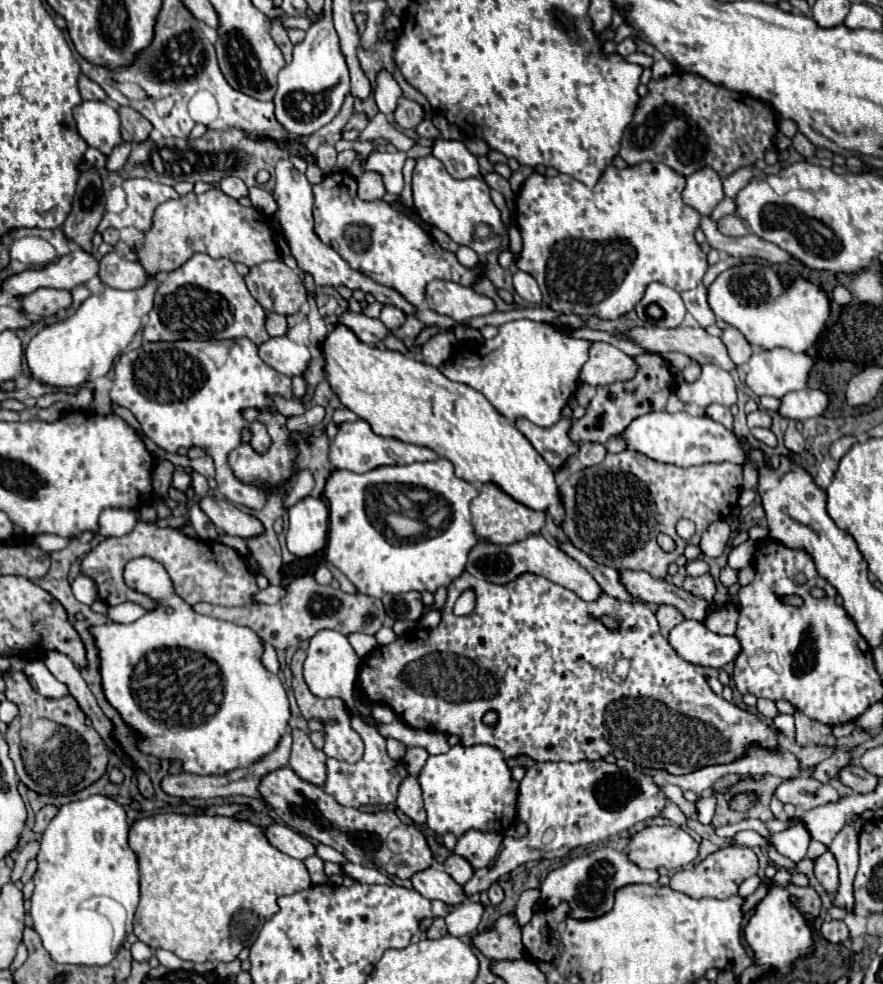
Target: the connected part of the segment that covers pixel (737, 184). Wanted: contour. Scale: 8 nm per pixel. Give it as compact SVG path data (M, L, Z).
M741 167L741 169L737 169L735 173L731 173L729 177L725 177L725 179L723 179L725 195L727 195L727 197L735 197L737 191L743 189L743 187L749 183L751 177L753 177L753 169L751 169L751 167Z

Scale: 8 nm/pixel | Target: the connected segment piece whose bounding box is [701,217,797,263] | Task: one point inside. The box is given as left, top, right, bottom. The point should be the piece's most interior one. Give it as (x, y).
(749, 246)

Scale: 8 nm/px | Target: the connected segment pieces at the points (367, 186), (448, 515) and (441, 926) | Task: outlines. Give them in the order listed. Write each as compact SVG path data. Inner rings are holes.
M371 171L363 173L357 179L357 185L359 185L357 195L363 201L377 201L377 199L383 199L383 195L385 195L385 187L383 187L379 173L371 173Z
M447 459L411 463L401 467L387 465L361 475L337 469L329 475L325 483L325 497L329 503L329 539L325 547L325 557L341 573L345 573L363 595L383 597L385 594L397 595L411 590L435 593L439 587L449 587L467 567L467 555L477 543L469 513L471 499L477 495L479 493L471 483L455 477L453 465ZM389 505L399 511L399 515L423 523L425 531L419 531L419 535L411 537L399 537L387 523L387 515L391 513Z
M437 917L437 919L433 921L433 925L427 929L427 937L429 937L429 939L439 939L439 937L443 937L443 935L447 935L447 927L445 927L445 921L443 921L441 917Z

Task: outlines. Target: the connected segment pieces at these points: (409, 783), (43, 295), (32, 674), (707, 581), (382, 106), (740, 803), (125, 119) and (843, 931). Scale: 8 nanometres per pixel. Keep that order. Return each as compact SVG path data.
M407 777L401 787L399 787L399 795L397 795L397 807L411 817L415 823L425 823L425 811L423 811L423 797L421 797L421 787L419 781L415 777Z
M37 289L21 299L21 311L29 317L51 317L69 305L71 295L63 289Z
M29 659L27 665L25 665L25 669L23 669L23 673L27 675L27 679L29 679L29 683L33 685L33 689L39 691L39 693L45 695L45 697L57 699L57 697L63 697L63 695L69 693L67 687L65 687L63 683L59 683L59 681L49 673L49 669L43 665L41 659Z
M711 573L699 575L699 577L687 577L683 583L683 589L691 591L693 595L699 595L703 599L713 599L713 595L717 593L715 579L711 577Z
M381 71L377 75L377 89L373 91L373 95L375 95L377 107L379 107L381 113L385 113L387 117L391 117L395 113L397 99L402 96L402 93L403 91L397 85L397 81L387 71Z
M737 793L731 801L729 801L729 807L733 809L733 811L739 811L739 813L747 813L755 803L757 803L757 799L759 799L759 795L757 793Z
M119 107L119 117L121 117L121 135L125 143L145 143L149 139L153 125L135 109Z
M825 919L821 925L821 935L831 943L845 943L849 939L849 929L843 921Z

